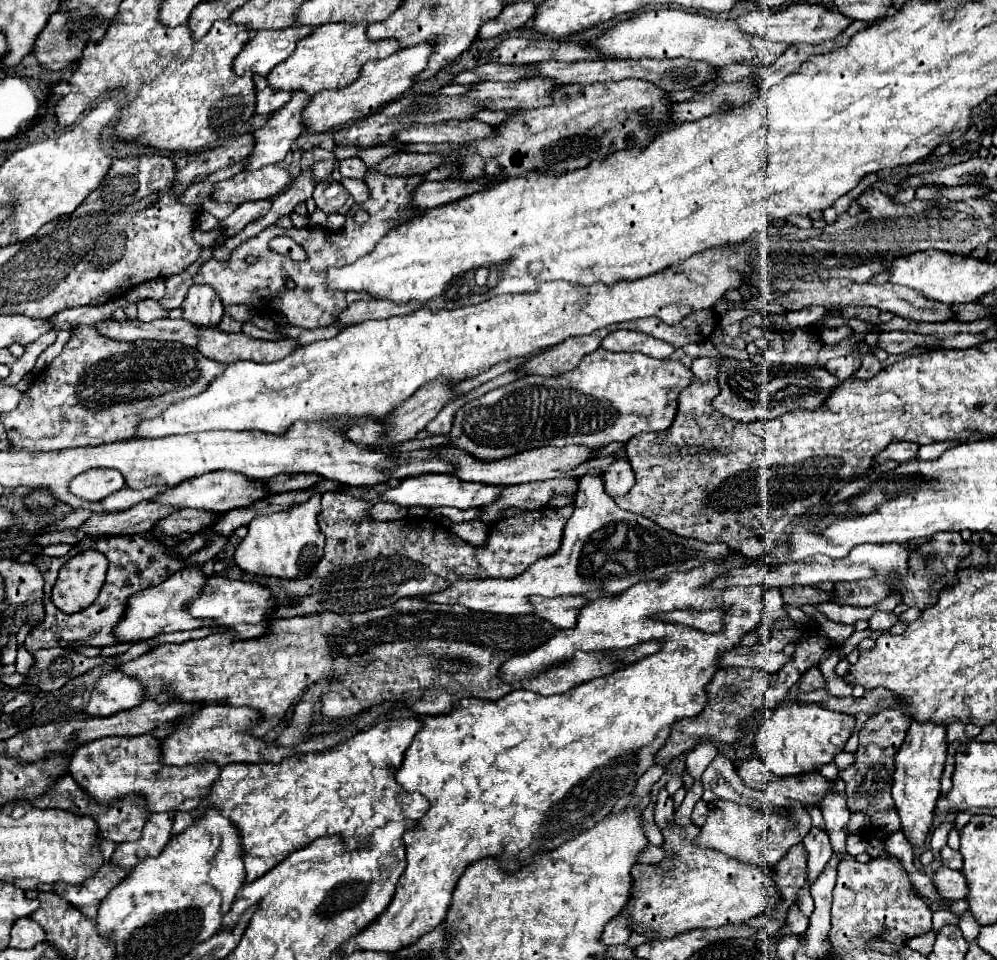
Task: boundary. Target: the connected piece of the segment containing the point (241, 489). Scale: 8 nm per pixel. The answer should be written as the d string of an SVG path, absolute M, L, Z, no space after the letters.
M209 472L207 476L197 476L197 478L191 478L179 486L171 488L169 490L169 506L177 508L177 510L193 508L193 510L209 510L209 512L223 514L233 508L249 506L251 502L255 502L263 496L267 496L267 494L259 480L251 480L237 472Z

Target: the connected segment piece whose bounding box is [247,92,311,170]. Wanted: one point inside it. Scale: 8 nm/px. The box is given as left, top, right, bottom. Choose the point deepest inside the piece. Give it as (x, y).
(272, 142)

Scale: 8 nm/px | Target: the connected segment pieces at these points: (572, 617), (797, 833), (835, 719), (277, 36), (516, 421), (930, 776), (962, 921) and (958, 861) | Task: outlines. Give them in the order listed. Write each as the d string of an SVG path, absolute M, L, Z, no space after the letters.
M531 596L535 616L551 622L555 628L573 628L577 622L577 614L585 602L587 602L585 596L557 596L557 598Z
M715 798L707 802L709 816L697 844L701 848L713 848L727 856L733 856L743 862L763 864L763 868L775 868L777 862L789 852L793 844L799 844L803 836L811 830L811 816L801 804L789 804L783 812L755 812L755 808L747 804L737 804L731 800Z
M789 700L773 712L773 716L762 721L755 735L754 749L767 768L777 776L795 776L803 772L819 770L823 764L831 762L839 754L853 734L855 716L825 710L819 704L801 704Z
M287 26L281 30L259 30L251 36L247 46L235 58L235 72L245 74L247 70L267 76L279 62L287 60L295 44L309 36L317 26Z
M603 348L587 354L581 364L567 376L523 376L513 384L495 388L485 396L465 404L455 420L451 430L451 444L467 450L469 454L481 460L497 460L523 450L541 446L569 446L581 444L587 448L607 446L609 442L627 442L641 432L663 432L671 426L677 412L677 396L687 384L691 384L693 374L681 362L675 360L657 360L639 352L617 354Z
M911 724L907 736L895 754L895 774L893 774L893 800L901 816L901 830L913 846L921 846L931 824L933 808L941 794L941 774L947 754L947 728L935 728L935 724Z
M969 910L959 918L959 928L967 940L975 940L979 936L979 922L971 922L971 918Z
M945 846L945 848L941 850L941 862L943 862L943 866L953 868L953 870L959 870L959 868L963 866L961 854L959 854L957 850L951 850L949 846Z

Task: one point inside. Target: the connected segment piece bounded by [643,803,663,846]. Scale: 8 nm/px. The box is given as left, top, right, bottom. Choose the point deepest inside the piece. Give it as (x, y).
(653, 833)

